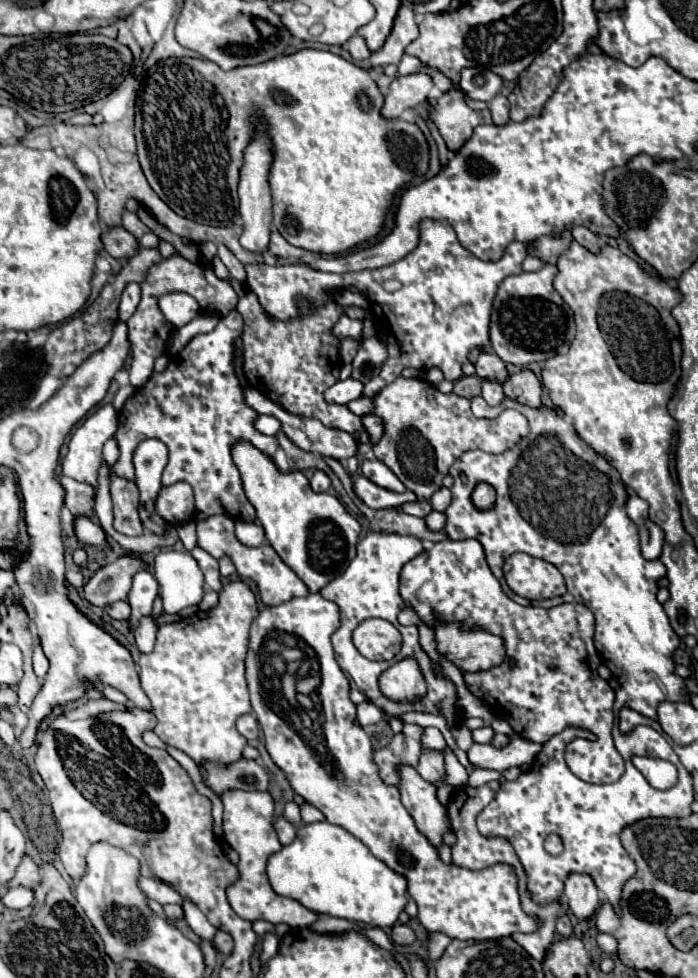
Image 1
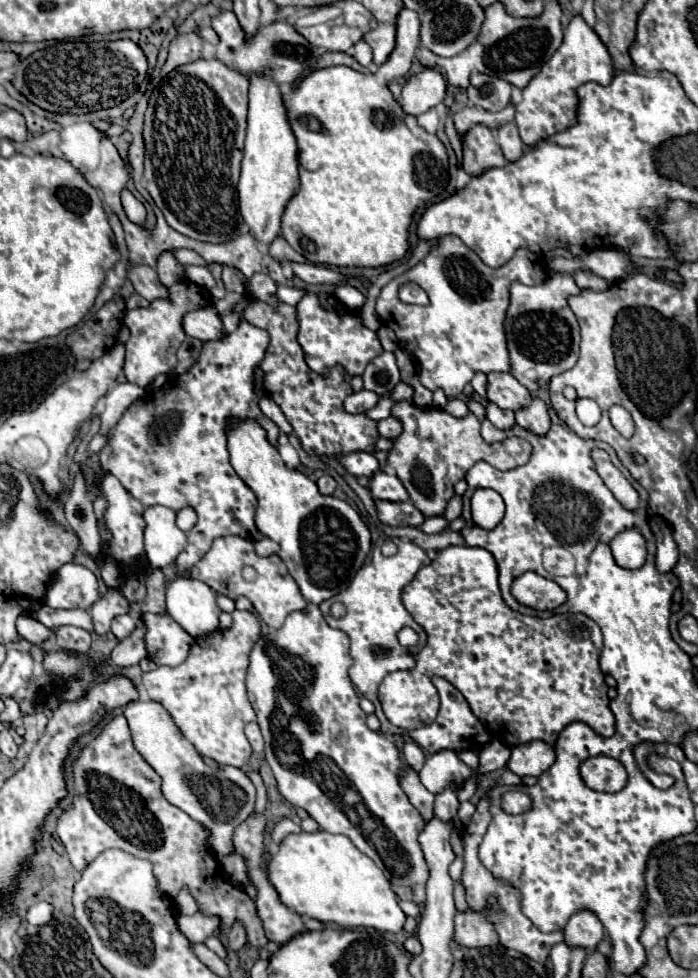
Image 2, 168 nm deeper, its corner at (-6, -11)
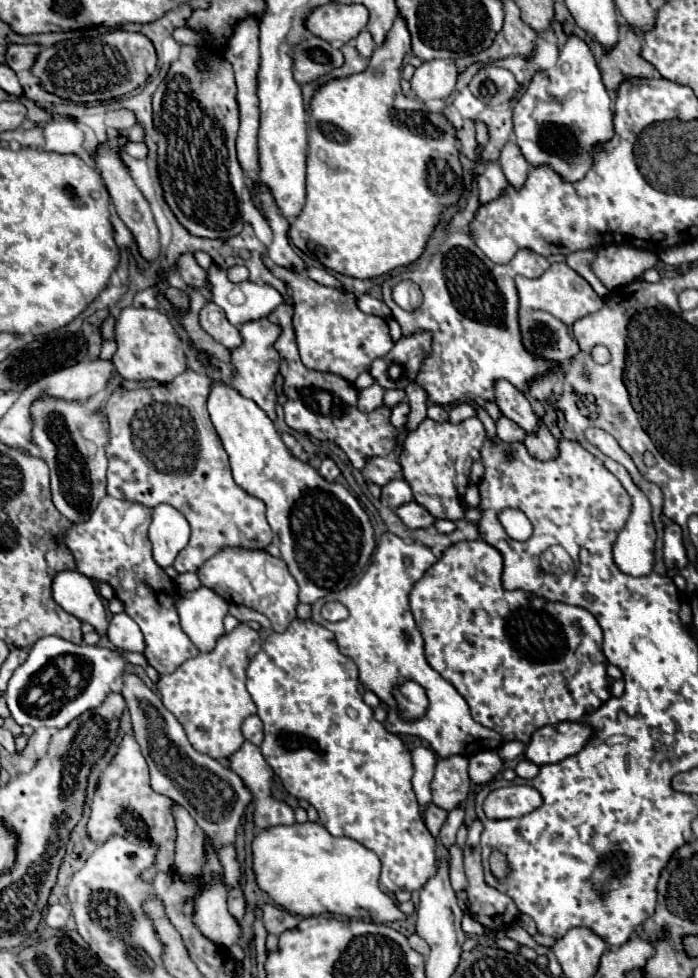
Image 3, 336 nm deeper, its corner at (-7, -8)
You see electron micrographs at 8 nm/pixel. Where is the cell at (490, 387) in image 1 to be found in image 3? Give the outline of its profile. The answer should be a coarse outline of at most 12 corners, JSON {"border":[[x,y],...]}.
{"border":[[500,415],[496,435],[508,443],[524,441],[524,429]]}

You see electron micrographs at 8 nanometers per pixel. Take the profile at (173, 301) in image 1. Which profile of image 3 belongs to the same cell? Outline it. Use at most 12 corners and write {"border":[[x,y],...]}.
{"border":[[212,301],[200,311],[200,325],[228,349],[242,343],[239,330]]}

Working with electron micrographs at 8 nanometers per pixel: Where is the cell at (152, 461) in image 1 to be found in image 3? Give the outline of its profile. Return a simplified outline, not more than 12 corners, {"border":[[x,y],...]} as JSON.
{"border":[[154,507],[154,561],[170,567],[190,525],[174,507]]}

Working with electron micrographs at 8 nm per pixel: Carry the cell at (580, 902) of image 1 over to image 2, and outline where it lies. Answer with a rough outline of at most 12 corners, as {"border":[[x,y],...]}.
{"border":[[577,912],[565,926],[565,944],[595,950],[603,924]]}

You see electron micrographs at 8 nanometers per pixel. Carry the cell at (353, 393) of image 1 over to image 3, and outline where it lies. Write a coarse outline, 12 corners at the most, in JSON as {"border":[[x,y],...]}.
{"border":[[378,383],[358,391],[358,409],[370,413],[382,405]]}

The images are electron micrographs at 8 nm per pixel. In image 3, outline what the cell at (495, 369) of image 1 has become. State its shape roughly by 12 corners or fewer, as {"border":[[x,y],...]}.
{"border":[[496,381],[500,411],[524,431],[536,429],[536,415],[522,389]]}

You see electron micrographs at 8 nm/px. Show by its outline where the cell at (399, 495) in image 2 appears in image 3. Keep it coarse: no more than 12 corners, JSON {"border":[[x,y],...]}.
{"border":[[404,479],[382,487],[390,509],[412,501],[412,489]]}

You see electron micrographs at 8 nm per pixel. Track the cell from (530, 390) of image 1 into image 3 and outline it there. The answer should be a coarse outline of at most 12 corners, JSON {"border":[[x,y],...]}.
{"border":[[538,417],[540,429],[524,445],[536,459],[556,457],[556,439]]}

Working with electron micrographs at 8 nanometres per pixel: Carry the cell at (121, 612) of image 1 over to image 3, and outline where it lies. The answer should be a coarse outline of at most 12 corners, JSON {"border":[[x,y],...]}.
{"border":[[126,613],[112,617],[106,635],[120,651],[144,651],[142,631]]}

